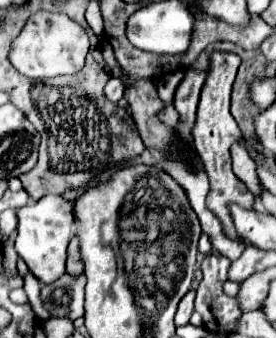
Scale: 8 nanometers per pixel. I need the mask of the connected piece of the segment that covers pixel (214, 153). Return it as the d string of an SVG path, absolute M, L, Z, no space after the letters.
M215 50L209 56L209 68L207 68L207 78L201 90L201 100L199 100L199 110L197 110L197 124L193 128L193 138L195 138L195 150L199 152L199 158L203 160L205 172L211 182L211 190L207 196L207 208L217 214L217 218L223 222L225 234L233 240L239 240L235 234L233 220L229 216L227 204L235 202L243 208L253 208L253 194L247 190L247 186L231 172L231 156L229 156L229 146L237 140L243 138L235 118L229 112L229 96L231 96L231 86L237 74L241 60L233 52L221 52Z

